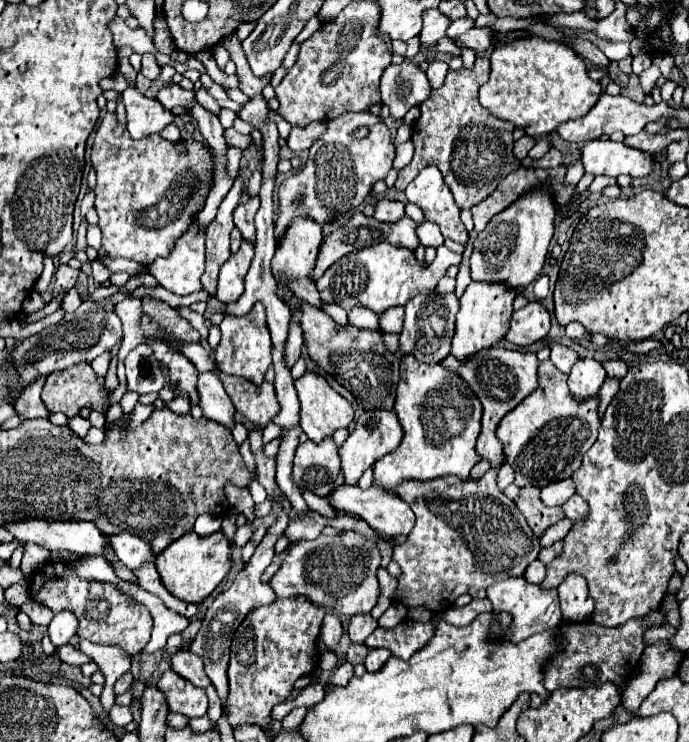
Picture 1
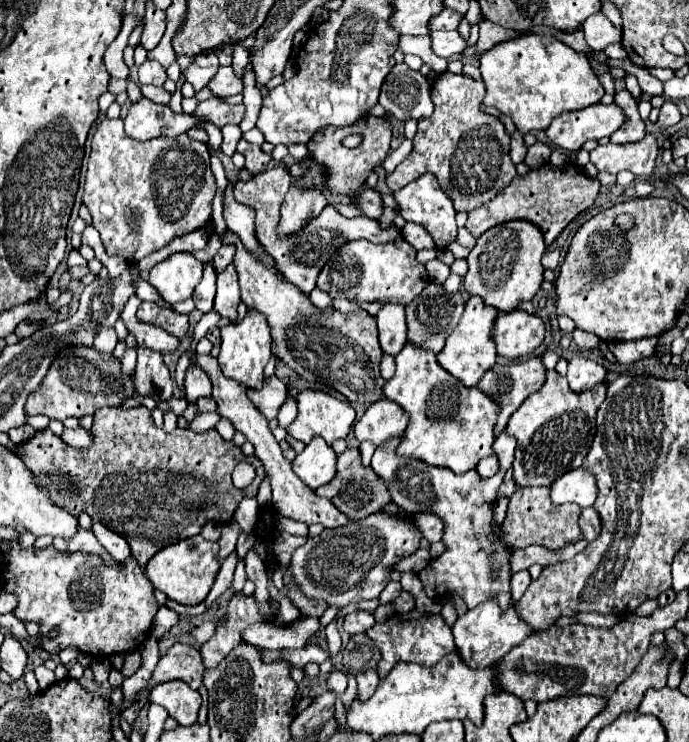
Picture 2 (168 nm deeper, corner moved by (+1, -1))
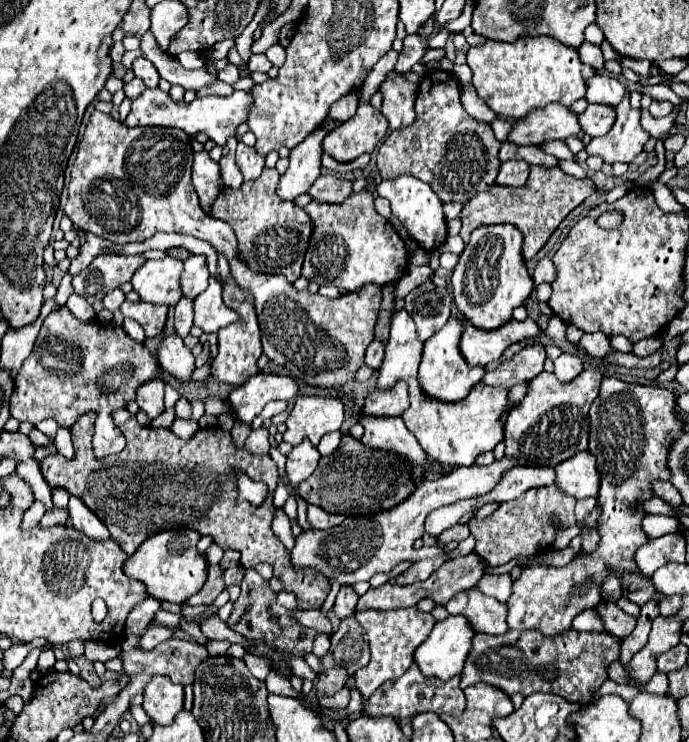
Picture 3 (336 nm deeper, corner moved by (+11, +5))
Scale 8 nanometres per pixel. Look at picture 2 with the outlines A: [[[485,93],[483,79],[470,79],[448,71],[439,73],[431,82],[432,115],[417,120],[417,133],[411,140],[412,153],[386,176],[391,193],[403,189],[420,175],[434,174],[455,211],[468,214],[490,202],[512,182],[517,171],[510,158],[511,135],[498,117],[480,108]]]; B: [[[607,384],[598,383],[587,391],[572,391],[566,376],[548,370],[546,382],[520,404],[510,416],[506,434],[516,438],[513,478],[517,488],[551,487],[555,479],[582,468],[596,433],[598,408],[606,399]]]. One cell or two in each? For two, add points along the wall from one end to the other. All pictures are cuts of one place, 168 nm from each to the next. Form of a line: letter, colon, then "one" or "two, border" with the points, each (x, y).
A: one
B: one

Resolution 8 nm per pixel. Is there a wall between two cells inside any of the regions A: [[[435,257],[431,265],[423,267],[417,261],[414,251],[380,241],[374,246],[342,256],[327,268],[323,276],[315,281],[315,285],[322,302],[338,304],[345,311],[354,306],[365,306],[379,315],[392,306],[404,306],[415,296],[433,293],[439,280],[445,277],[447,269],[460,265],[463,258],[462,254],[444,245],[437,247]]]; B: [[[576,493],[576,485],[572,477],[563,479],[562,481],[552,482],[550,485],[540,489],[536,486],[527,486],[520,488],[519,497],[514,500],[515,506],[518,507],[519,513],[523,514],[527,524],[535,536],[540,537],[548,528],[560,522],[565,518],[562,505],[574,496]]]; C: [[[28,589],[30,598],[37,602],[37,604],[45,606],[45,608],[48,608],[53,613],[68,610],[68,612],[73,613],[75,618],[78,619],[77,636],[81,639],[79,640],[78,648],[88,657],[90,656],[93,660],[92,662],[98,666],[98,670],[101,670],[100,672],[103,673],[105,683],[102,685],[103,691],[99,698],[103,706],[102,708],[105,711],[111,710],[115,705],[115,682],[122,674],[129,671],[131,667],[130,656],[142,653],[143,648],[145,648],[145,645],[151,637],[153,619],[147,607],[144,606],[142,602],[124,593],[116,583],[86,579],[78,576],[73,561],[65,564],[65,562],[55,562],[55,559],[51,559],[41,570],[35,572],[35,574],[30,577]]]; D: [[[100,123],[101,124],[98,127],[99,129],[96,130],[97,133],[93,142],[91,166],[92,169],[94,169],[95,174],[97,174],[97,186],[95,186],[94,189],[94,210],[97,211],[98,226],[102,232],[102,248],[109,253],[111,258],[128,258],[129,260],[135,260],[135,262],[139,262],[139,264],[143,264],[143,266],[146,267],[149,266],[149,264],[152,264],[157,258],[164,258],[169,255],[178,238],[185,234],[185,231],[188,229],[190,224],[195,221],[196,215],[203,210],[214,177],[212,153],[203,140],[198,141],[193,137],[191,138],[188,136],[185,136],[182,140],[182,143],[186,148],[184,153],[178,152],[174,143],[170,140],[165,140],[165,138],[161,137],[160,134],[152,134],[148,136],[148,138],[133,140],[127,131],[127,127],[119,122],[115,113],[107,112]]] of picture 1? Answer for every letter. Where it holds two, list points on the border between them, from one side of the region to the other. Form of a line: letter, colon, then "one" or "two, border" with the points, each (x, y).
A: one
B: two, border (541, 489), (539, 496), (545, 505), (561, 507)
C: two, border (81, 639), (84, 638), (94, 643), (106, 645), (118, 645), (130, 655)
D: one

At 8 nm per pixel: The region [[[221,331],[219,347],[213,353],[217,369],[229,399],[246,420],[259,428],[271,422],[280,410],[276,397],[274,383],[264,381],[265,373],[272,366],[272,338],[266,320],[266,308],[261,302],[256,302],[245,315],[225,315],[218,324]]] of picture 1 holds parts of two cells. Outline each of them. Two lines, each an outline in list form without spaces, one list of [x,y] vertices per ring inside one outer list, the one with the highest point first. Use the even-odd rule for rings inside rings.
[[[256,302],[245,315],[225,315],[218,324],[221,331],[219,347],[213,353],[217,369],[222,374],[239,376],[248,382],[261,385],[269,366],[272,366],[272,338],[266,320],[266,308]]]
[[[222,373],[218,374],[218,378],[233,402],[235,411],[259,428],[267,426],[279,412],[274,383],[264,381],[263,384],[256,385],[245,378]]]

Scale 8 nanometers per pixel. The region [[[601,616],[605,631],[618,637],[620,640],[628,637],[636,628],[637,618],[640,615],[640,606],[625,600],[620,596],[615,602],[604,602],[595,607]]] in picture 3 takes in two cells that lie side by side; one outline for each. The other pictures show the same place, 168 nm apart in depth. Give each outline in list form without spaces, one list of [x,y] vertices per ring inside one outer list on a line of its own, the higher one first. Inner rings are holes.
[[[620,596],[620,598],[615,601],[615,604],[621,611],[627,613],[627,615],[632,615],[634,618],[638,618],[640,615],[640,606],[633,604],[631,601],[625,600],[625,597]]]
[[[604,602],[600,606],[595,607],[595,609],[602,618],[605,631],[620,640],[628,637],[636,628],[637,618],[621,611],[615,602]]]

